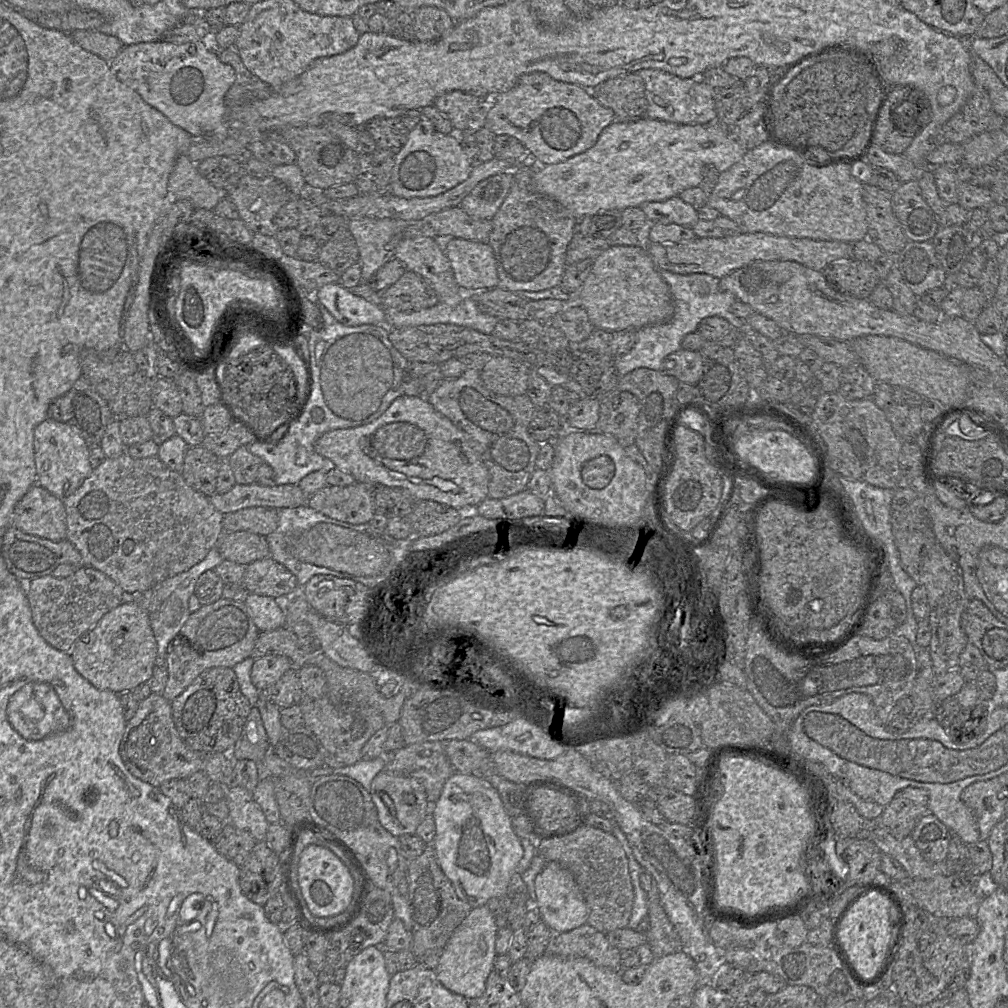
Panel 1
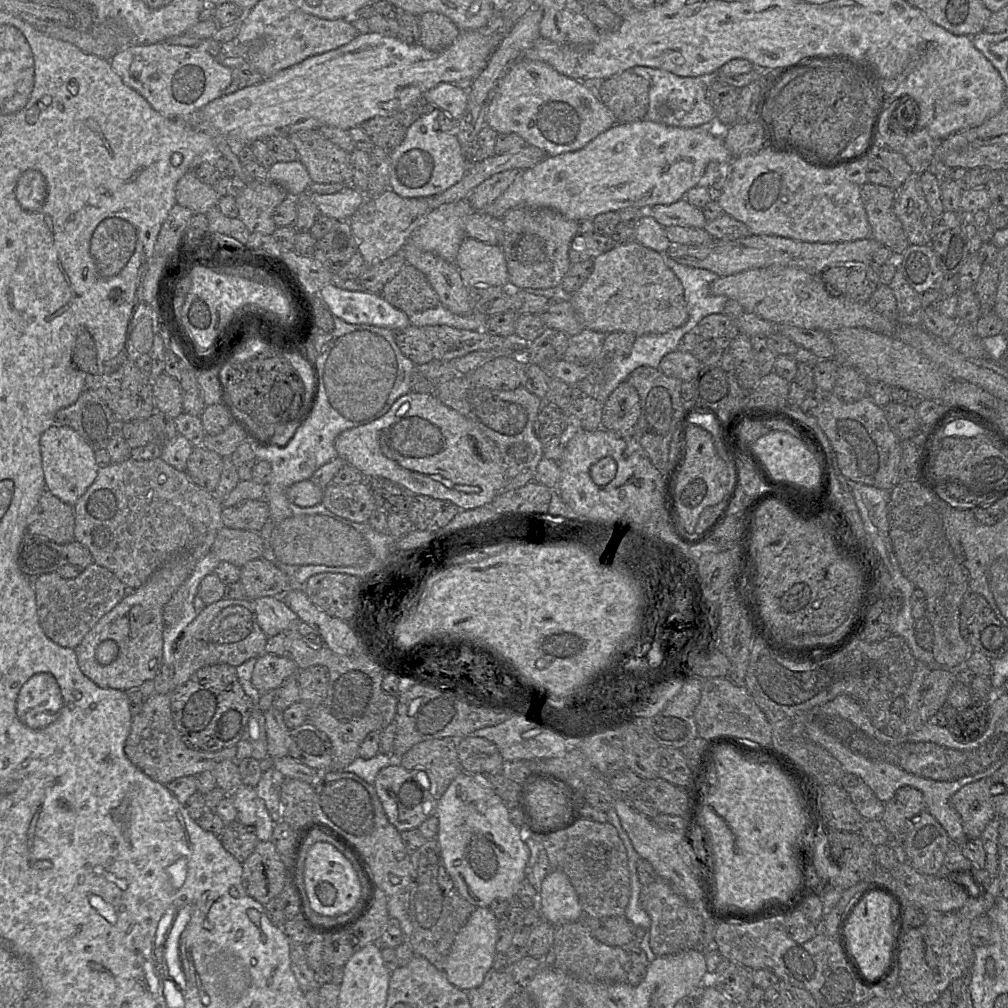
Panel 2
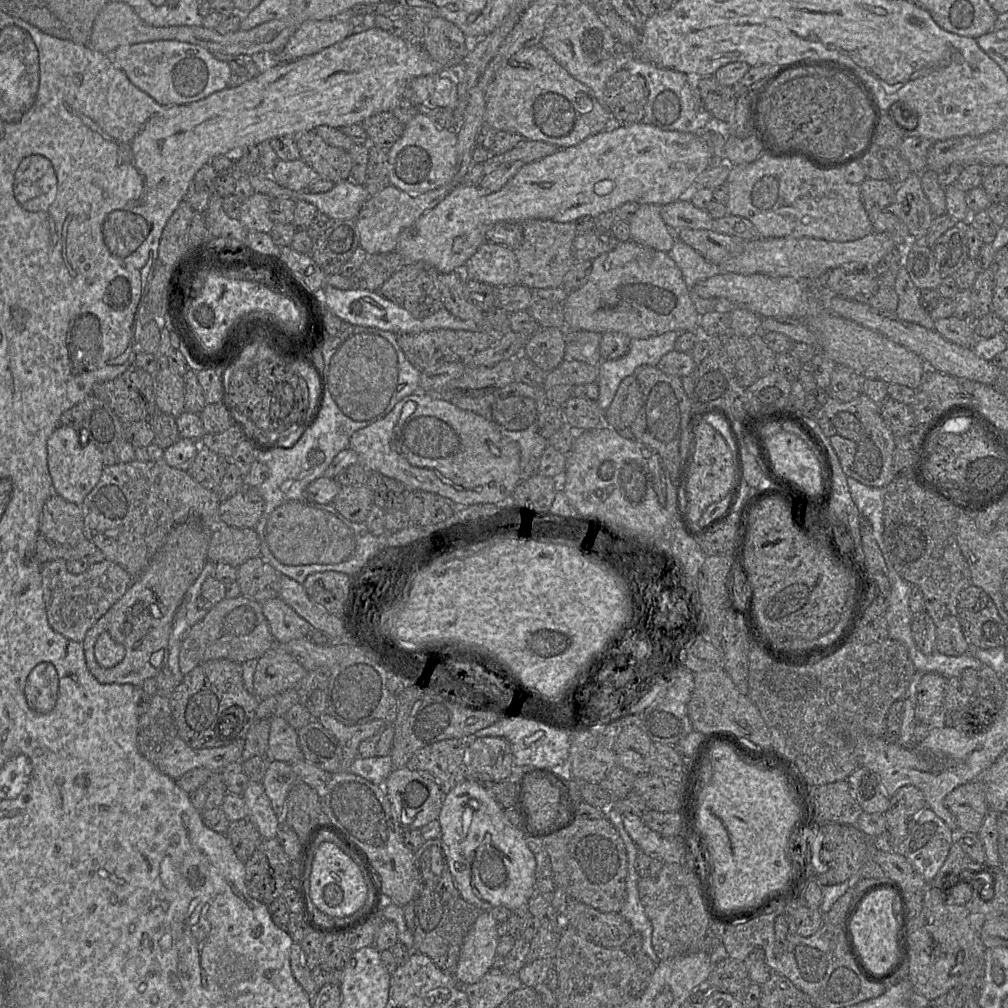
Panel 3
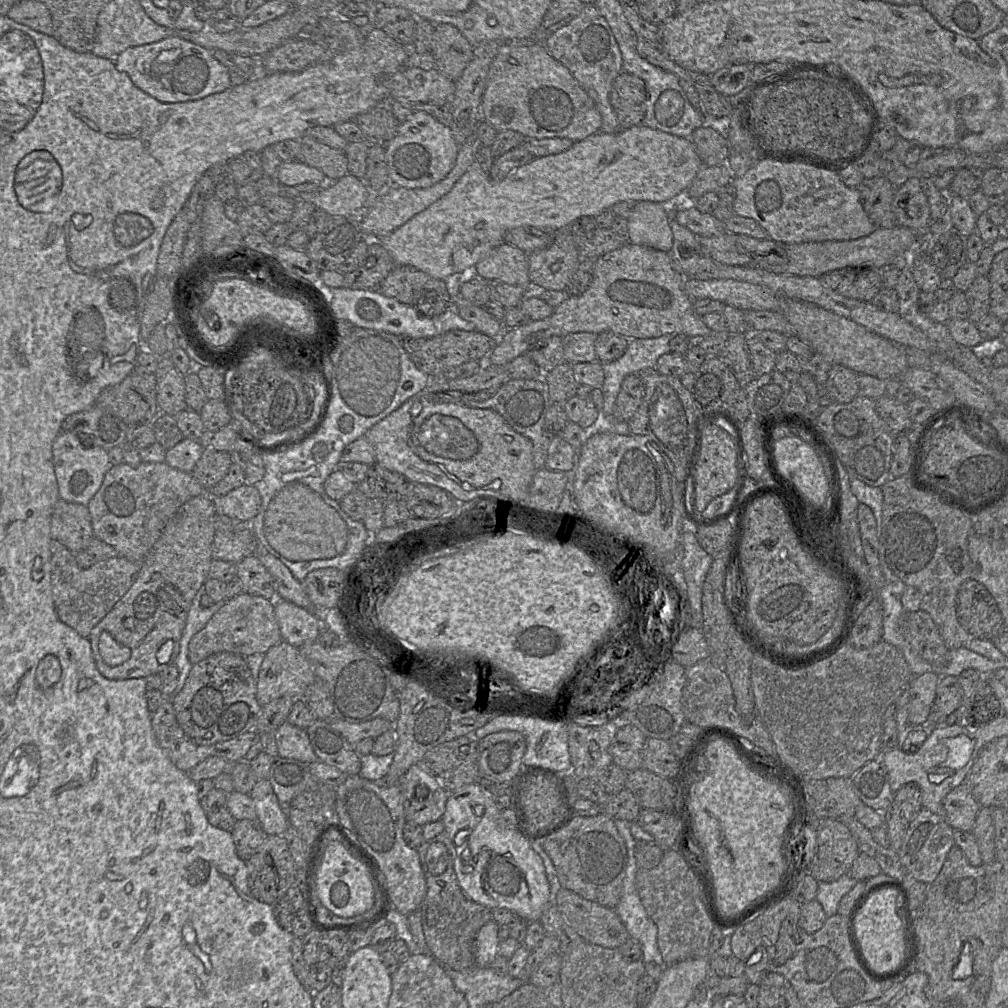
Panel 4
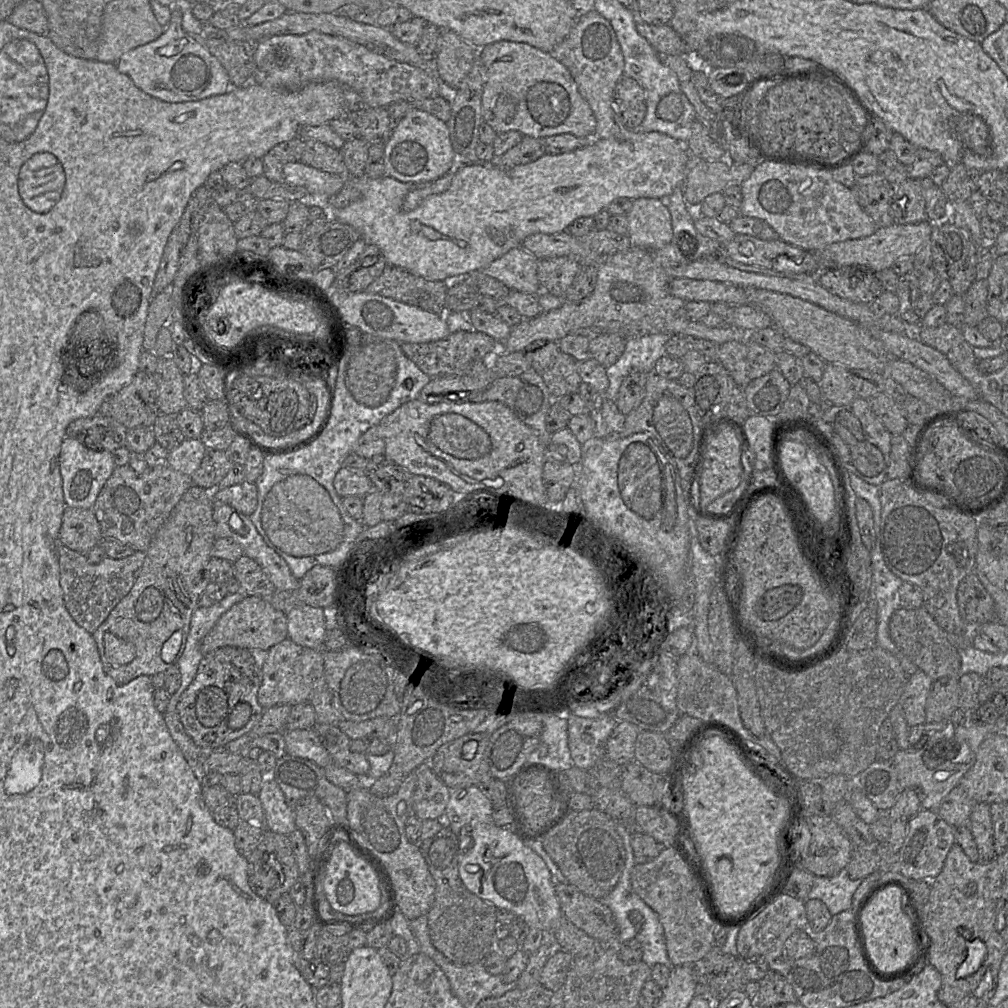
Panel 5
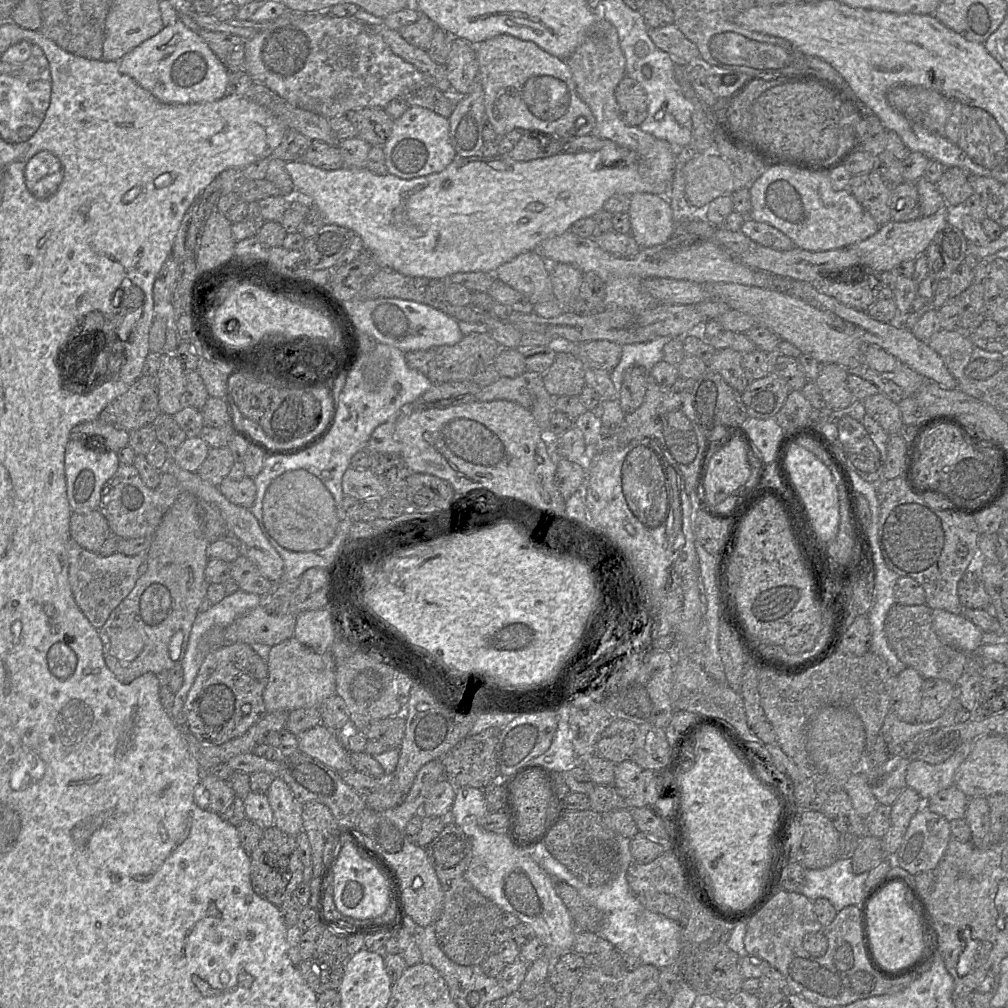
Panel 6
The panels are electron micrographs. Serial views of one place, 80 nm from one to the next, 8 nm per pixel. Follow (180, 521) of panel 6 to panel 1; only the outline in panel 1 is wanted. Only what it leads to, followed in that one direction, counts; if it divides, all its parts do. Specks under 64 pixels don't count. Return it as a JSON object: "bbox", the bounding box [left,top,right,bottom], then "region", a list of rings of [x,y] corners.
{"bbox":[69,594,158,693],"region":[[[141,594],[129,603],[121,603],[106,613],[92,629],[81,635],[72,645],[69,652],[77,672],[99,690],[114,693],[131,691],[141,683],[147,682],[153,672],[158,657],[157,642],[150,625],[147,609],[141,603]]]}

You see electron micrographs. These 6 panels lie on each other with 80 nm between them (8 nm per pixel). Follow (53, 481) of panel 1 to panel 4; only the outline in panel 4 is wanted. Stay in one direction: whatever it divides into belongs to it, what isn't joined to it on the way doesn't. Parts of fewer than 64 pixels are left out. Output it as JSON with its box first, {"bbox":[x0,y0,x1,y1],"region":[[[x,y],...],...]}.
{"bbox":[52,431,113,506],"region":[[[62,431],[53,442],[52,453],[60,499],[87,506],[100,489],[105,474],[113,466],[109,461],[108,450],[98,446],[86,447],[75,433]]]}

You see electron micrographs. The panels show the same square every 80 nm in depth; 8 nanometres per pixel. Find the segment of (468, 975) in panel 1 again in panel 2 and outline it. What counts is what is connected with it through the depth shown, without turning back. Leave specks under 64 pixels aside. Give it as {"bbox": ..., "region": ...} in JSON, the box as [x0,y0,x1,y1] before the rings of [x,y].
{"bbox":[443,907,498,991],"region":[[[476,907],[466,924],[457,934],[443,972],[448,981],[463,991],[480,986],[486,973],[492,968],[498,936],[497,918],[488,907]]]}

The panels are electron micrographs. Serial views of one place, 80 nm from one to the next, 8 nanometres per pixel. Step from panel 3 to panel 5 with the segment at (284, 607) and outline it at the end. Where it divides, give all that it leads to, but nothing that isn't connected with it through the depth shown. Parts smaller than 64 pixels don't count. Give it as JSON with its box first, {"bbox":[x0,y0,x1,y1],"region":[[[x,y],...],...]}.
{"bbox":[286,606,326,650],"region":[[[296,606],[286,614],[288,638],[297,645],[322,650],[326,633],[323,608]]]}

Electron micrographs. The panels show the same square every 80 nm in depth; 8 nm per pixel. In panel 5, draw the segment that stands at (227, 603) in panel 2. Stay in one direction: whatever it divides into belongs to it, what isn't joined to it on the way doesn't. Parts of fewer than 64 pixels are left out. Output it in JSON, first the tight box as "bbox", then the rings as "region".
{"bbox":[200,596,288,655],"region":[[[246,596],[219,618],[212,630],[202,640],[200,650],[203,655],[226,646],[268,651],[286,638],[288,638],[286,614],[275,609],[268,598]]]}

